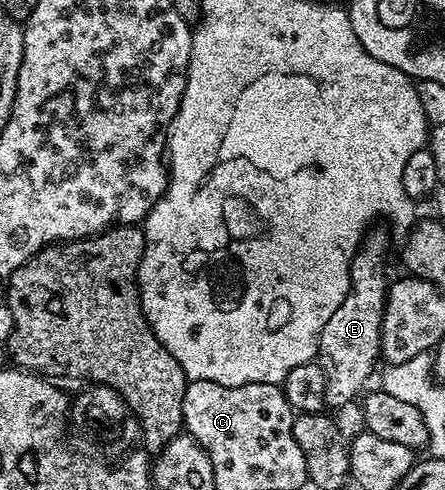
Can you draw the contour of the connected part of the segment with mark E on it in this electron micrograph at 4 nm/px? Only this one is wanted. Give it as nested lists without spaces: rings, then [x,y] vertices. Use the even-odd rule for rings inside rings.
[[[369,229],[364,239],[360,241],[359,248],[354,252],[350,264],[352,283],[346,300],[342,300],[342,304],[338,304],[338,309],[334,311],[334,316],[326,320],[320,333],[320,342],[316,345],[318,361],[326,376],[326,407],[328,408],[344,406],[347,402],[354,401],[356,397],[359,399],[360,389],[367,384],[368,377],[371,376],[372,369],[380,358],[380,324],[384,315],[384,300],[388,297],[390,277],[388,278],[388,270],[384,267],[384,261],[388,258],[388,234],[384,230],[376,229]]]

